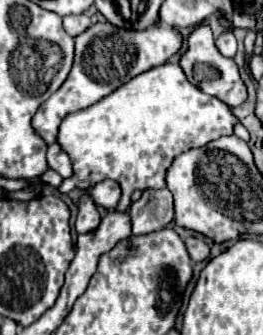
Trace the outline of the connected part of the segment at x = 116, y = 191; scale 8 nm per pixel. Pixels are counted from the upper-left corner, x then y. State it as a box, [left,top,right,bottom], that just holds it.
[89,179,121,211]

